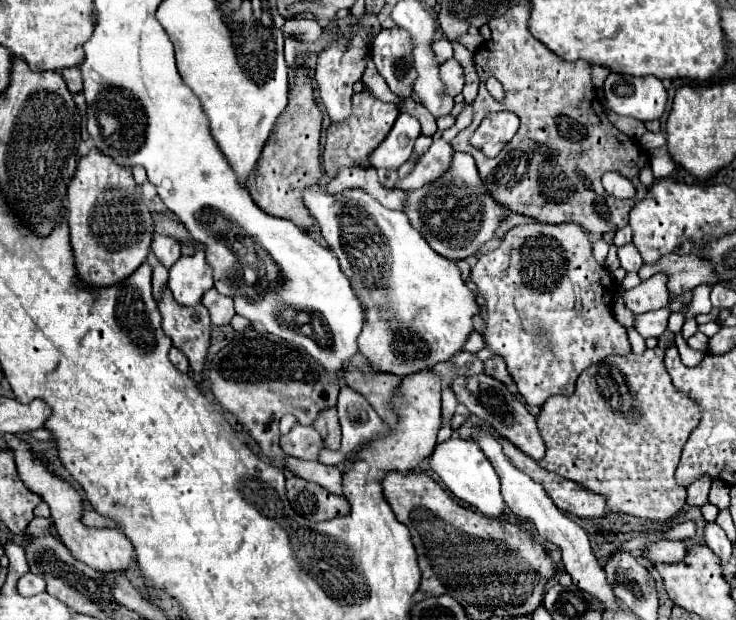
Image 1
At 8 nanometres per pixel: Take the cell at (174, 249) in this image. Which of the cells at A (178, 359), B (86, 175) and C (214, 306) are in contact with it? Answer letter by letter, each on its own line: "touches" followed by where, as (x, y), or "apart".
A: apart
B: touches (152, 241)
C: apart

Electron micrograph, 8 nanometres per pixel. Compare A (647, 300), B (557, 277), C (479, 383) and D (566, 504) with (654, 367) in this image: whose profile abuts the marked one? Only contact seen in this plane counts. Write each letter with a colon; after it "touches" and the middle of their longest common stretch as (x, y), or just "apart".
A: apart
B: touches (580, 374)
C: touches (541, 437)
D: touches (576, 482)

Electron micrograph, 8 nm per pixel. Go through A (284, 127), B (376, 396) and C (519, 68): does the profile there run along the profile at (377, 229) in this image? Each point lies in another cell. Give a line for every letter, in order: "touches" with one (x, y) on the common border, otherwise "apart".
A: touches (305, 205)
B: touches (373, 370)
C: apart

